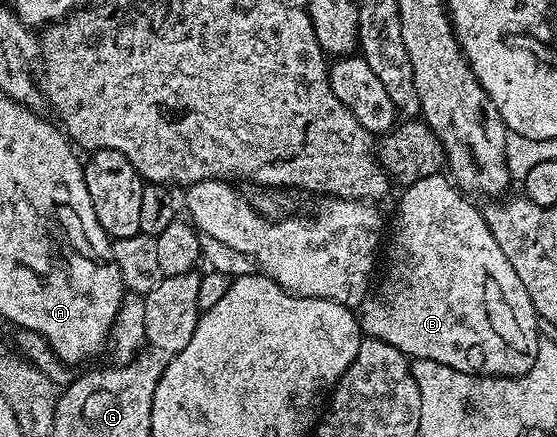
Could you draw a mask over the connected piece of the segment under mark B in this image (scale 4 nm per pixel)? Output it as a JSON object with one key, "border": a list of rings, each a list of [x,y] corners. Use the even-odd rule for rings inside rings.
{"border":[[[437,173],[425,179],[417,179],[417,183],[406,186],[402,193],[399,210],[395,213],[396,219],[399,220],[399,230],[396,231],[395,238],[391,241],[391,250],[387,253],[387,270],[383,273],[383,282],[374,286],[373,292],[361,306],[361,312],[358,314],[360,330],[368,338],[389,343],[389,347],[397,347],[397,351],[401,351],[409,359],[441,363],[445,367],[453,367],[453,371],[478,373],[484,377],[520,377],[528,373],[537,359],[541,321],[529,299],[529,291],[525,291],[525,283],[517,279],[517,271],[513,271],[509,259],[505,259],[501,247],[497,247],[497,241],[493,239],[482,214],[477,209],[475,211],[467,202],[470,200],[446,176]]]}

